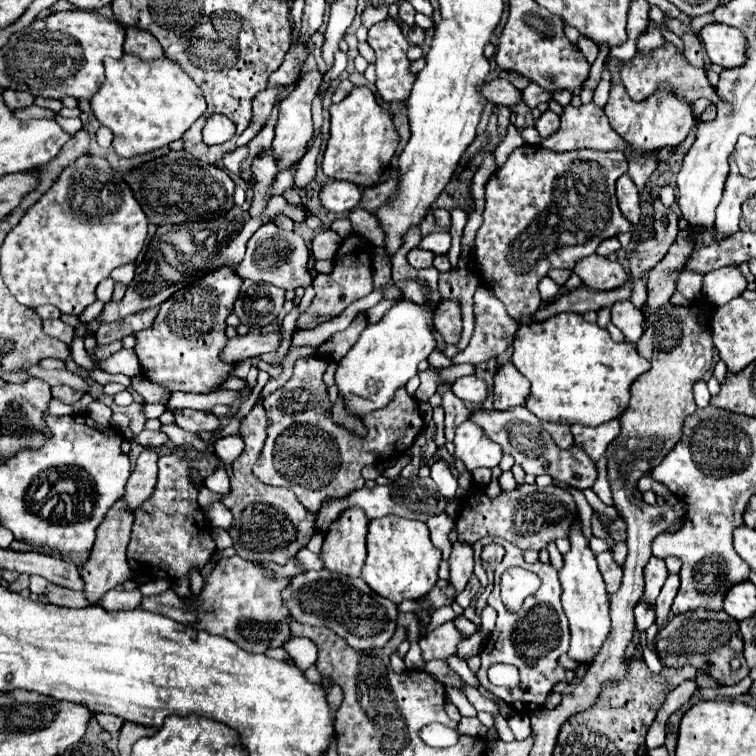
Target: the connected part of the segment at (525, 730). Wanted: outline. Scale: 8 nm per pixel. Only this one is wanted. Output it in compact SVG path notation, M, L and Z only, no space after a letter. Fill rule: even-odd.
M514 715L512 719L508 719L508 727L512 729L512 733L514 733L514 737L516 737L516 741L522 741L522 739L526 739L528 735L530 735L530 717L528 715Z

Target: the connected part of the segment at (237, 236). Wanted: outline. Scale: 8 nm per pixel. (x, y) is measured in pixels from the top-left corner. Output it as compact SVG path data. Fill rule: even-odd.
M274 195L270 199L264 215L258 219L252 219L242 207L232 207L228 213L224 213L222 217L218 217L214 221L160 225L148 245L148 251L146 251L142 263L136 267L136 275L134 275L132 283L128 285L124 299L122 301L108 301L104 311L100 313L98 321L100 323L114 323L114 321L120 321L120 319L134 315L138 311L152 309L152 307L164 303L178 289L200 279L204 273L218 269L222 265L238 265L240 259L244 257L246 243L254 235L254 231L262 223L272 221L274 215L278 215L278 213L288 215L294 223L304 221L304 211L300 207L294 207L284 197Z

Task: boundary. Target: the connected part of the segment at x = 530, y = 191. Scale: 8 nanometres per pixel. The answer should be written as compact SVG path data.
M538 145L514 149L506 163L498 167L486 183L486 207L482 213L484 221L474 239L474 257L470 263L476 269L480 283L492 289L506 307L516 305L518 319L520 315L534 315L542 305L538 281L546 277L550 269L572 269L576 261L592 255L604 239L636 231L636 225L628 223L628 219L620 215L618 199L614 193L616 179L626 171L628 161L620 151L580 149L552 153Z

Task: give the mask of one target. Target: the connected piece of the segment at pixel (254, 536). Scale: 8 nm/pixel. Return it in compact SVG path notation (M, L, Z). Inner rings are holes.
M260 393L256 405L252 411L240 421L240 437L244 439L246 447L242 455L232 463L232 477L230 477L230 491L222 495L222 503L232 511L234 525L230 527L230 537L234 539L234 549L242 559L248 561L274 561L278 565L284 565L290 557L294 557L310 537L314 535L314 519L316 515L310 513L298 499L292 495L292 491L284 487L268 487L266 483L260 483L256 475L252 475L254 461L260 457L260 451L264 447L266 439L266 411L264 411L264 393Z

